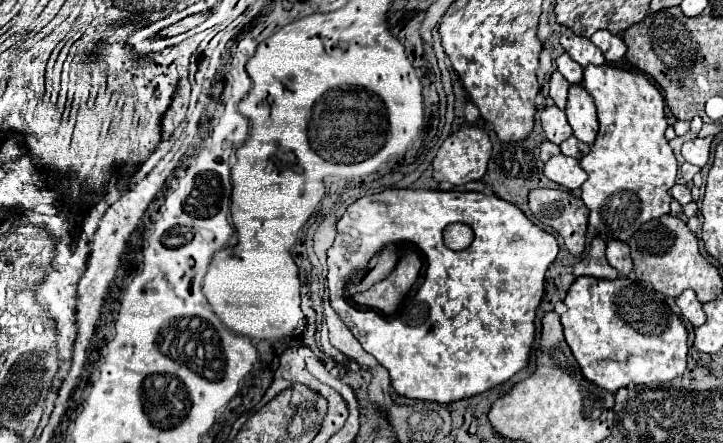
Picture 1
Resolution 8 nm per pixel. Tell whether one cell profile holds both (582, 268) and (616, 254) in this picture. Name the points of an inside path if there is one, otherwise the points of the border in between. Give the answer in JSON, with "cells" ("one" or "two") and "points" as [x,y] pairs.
{"cells":"two","points":[[607,241],[606,258],[607,261],[618,271],[618,276]]}

